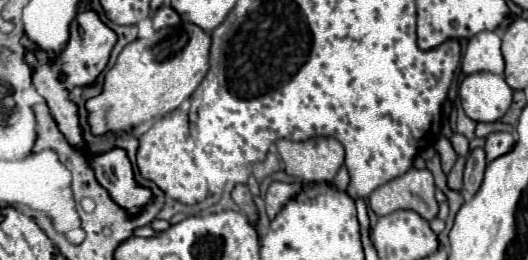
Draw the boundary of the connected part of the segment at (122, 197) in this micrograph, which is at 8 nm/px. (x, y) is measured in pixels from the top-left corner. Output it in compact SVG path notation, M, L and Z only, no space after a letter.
M113 147L107 153L93 155L93 171L109 197L129 215L139 215L153 201L153 193L133 179L133 165L125 149Z

